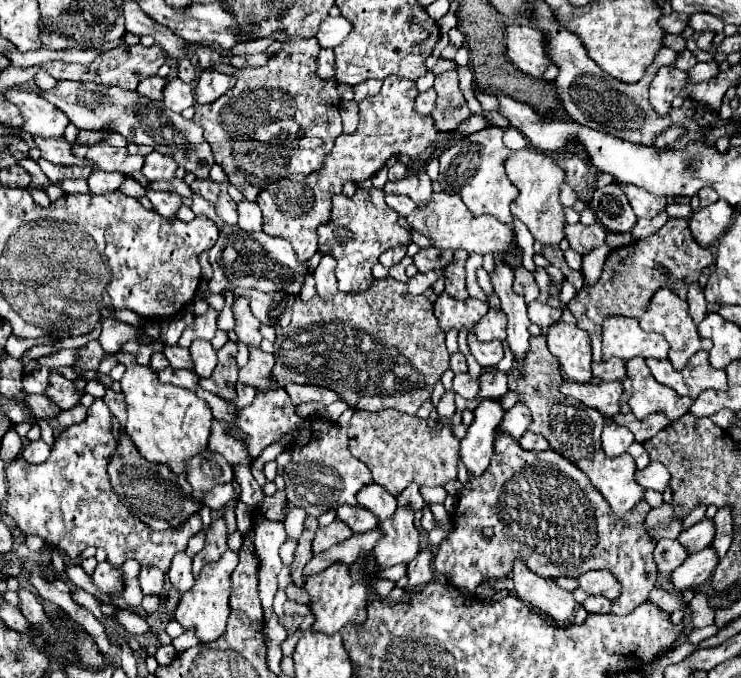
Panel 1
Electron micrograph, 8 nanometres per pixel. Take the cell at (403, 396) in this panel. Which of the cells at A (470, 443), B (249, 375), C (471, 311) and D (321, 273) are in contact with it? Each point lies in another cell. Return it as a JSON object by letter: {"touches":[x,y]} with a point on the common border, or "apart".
{"A":"apart","B":{"touches":[271,369]},"C":{"touches":[437,320]},"D":{"touches":[326,295]}}

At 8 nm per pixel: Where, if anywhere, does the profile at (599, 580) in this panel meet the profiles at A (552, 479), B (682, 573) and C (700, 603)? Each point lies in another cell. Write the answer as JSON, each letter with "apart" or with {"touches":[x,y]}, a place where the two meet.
{"A":{"touches":[612,573]},"B":"apart","C":"apart"}

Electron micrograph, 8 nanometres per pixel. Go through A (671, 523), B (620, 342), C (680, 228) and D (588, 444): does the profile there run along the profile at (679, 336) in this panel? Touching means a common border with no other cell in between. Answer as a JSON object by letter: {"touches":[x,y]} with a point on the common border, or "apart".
{"A":"apart","B":{"touches":[658,333]},"C":{"touches":[656,291]},"D":"apart"}

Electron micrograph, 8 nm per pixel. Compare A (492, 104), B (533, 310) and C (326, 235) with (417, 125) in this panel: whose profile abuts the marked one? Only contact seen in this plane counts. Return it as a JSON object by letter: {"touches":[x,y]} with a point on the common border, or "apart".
{"A":"apart","B":"apart","C":{"touches":[327,221]}}

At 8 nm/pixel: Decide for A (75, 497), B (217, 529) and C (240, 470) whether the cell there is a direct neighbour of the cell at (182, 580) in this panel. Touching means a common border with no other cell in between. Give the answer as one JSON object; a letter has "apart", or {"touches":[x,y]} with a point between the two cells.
{"A":{"touches":[172,560]},"B":{"touches":[191,570]},"C":"apart"}

